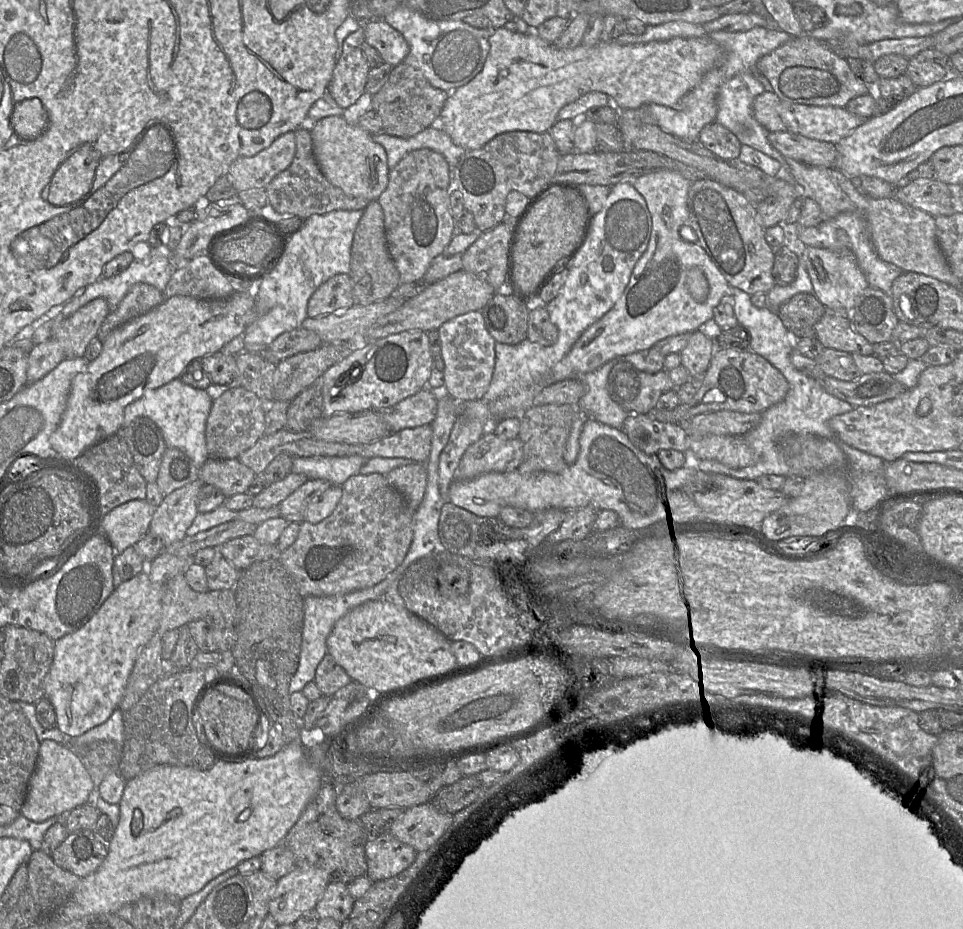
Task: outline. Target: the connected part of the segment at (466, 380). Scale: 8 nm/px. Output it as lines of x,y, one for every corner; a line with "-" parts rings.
480,311
459,315
438,328
441,357
445,364
444,383
449,396
458,403
482,400
495,366
495,340
485,328

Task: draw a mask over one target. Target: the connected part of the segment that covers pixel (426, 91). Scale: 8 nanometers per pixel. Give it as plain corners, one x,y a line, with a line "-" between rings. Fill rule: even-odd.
402,62
394,66
383,87
371,97
371,107
380,116
382,132
407,138
432,126
448,97
448,92
430,84
421,70

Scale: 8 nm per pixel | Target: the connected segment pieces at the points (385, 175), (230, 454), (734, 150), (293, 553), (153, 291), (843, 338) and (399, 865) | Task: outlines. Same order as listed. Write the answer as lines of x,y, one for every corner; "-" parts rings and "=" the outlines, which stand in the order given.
329,116
318,120
312,131
311,139
315,160
325,178
346,195
376,201
388,185
389,172
385,149
375,143
371,134
359,125
348,124
343,116
=
241,386
226,391
214,400
207,418
205,431
208,458
238,459
243,452
253,447
264,436
266,410
267,405
255,393
=
713,122
699,133
697,141
707,150
723,160
737,160
741,143
728,129
=
357,474
341,485
342,497
333,513
317,524
300,523
296,541
281,555
279,562
302,597
345,594
374,586
405,559
413,541
413,511
403,495
382,474
=
146,283
133,285
118,307
114,311
110,311
101,324
98,338
104,340
116,328
153,310
163,301
163,292
156,287
=
827,311
815,329
818,341
825,348
850,354
873,355
873,344
854,330
845,312
=
385,832
366,843
366,876
373,882
393,877
408,868
417,853
413,847

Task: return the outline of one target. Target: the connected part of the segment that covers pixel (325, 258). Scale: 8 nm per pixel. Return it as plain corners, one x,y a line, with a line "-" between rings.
335,210
313,214
301,228
288,235
288,243
278,266
258,284
255,297
257,319
244,333
244,350
264,352
279,335
301,327
307,317
307,305
317,288
337,274
350,275
353,236
364,210

